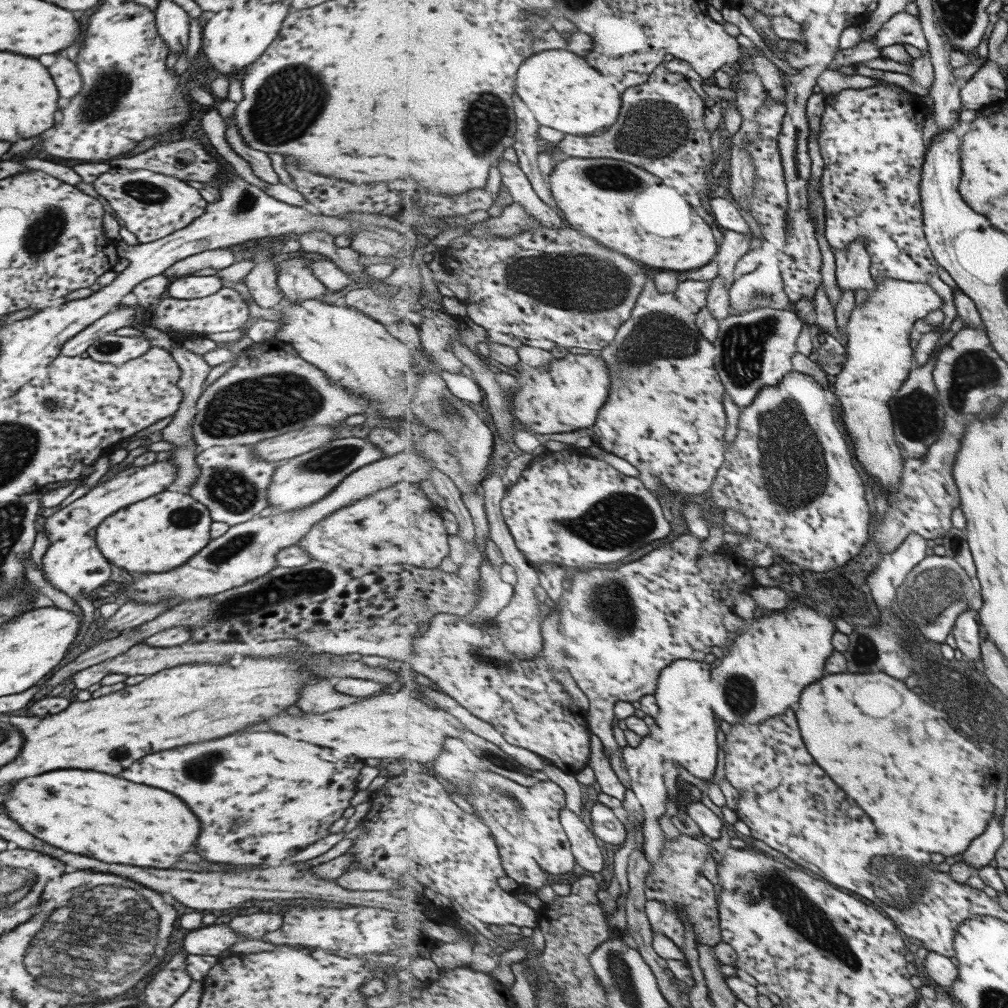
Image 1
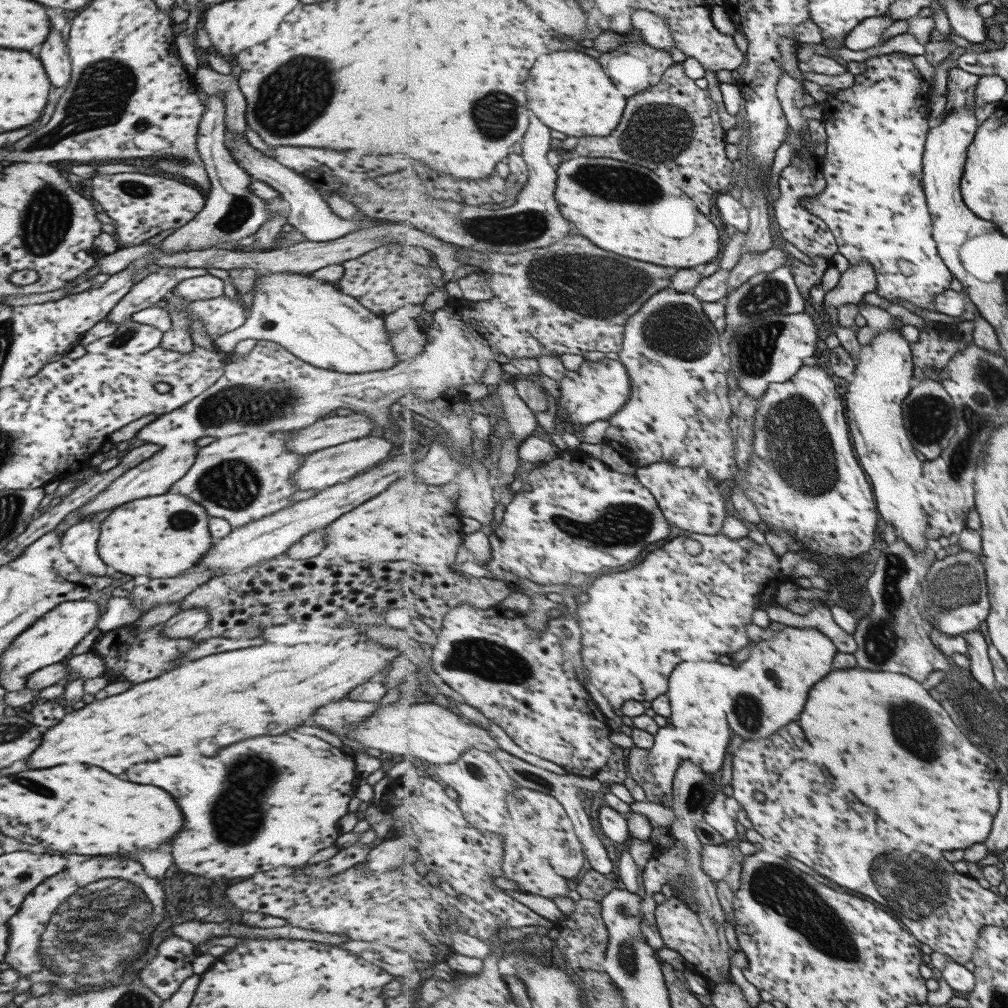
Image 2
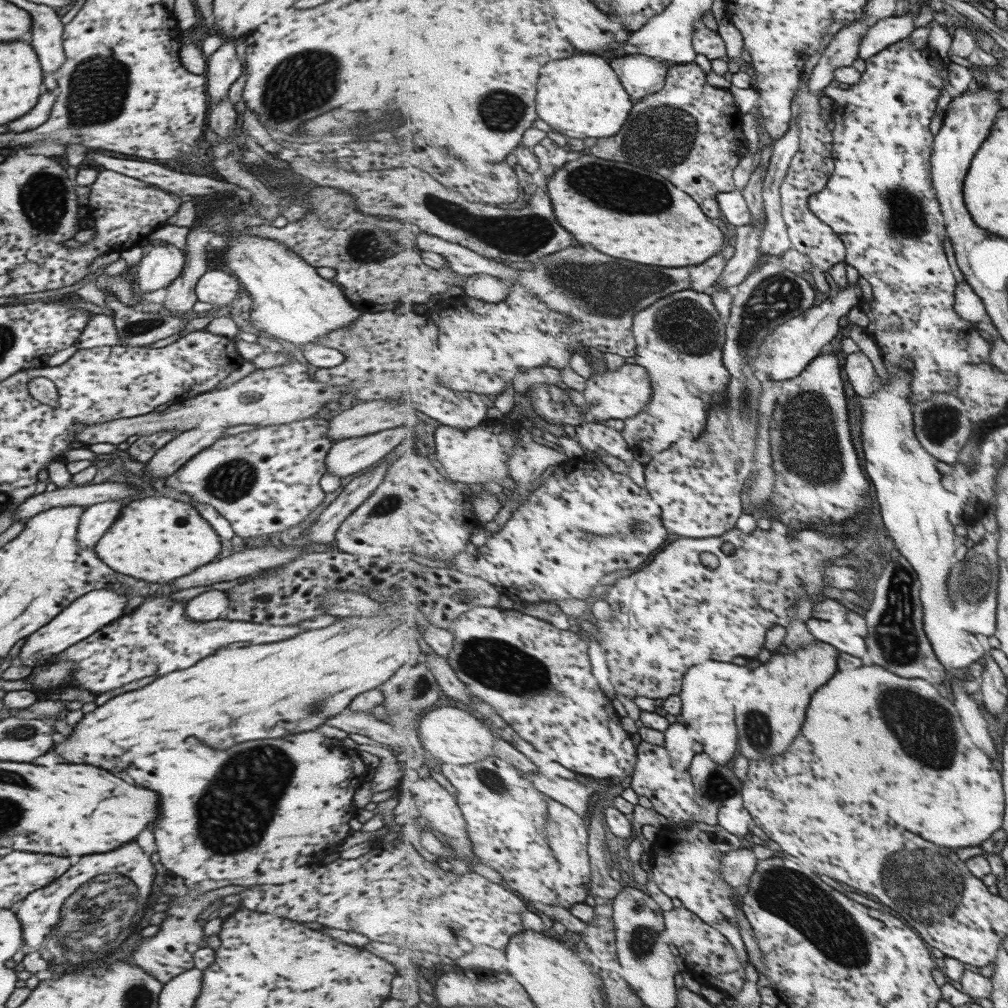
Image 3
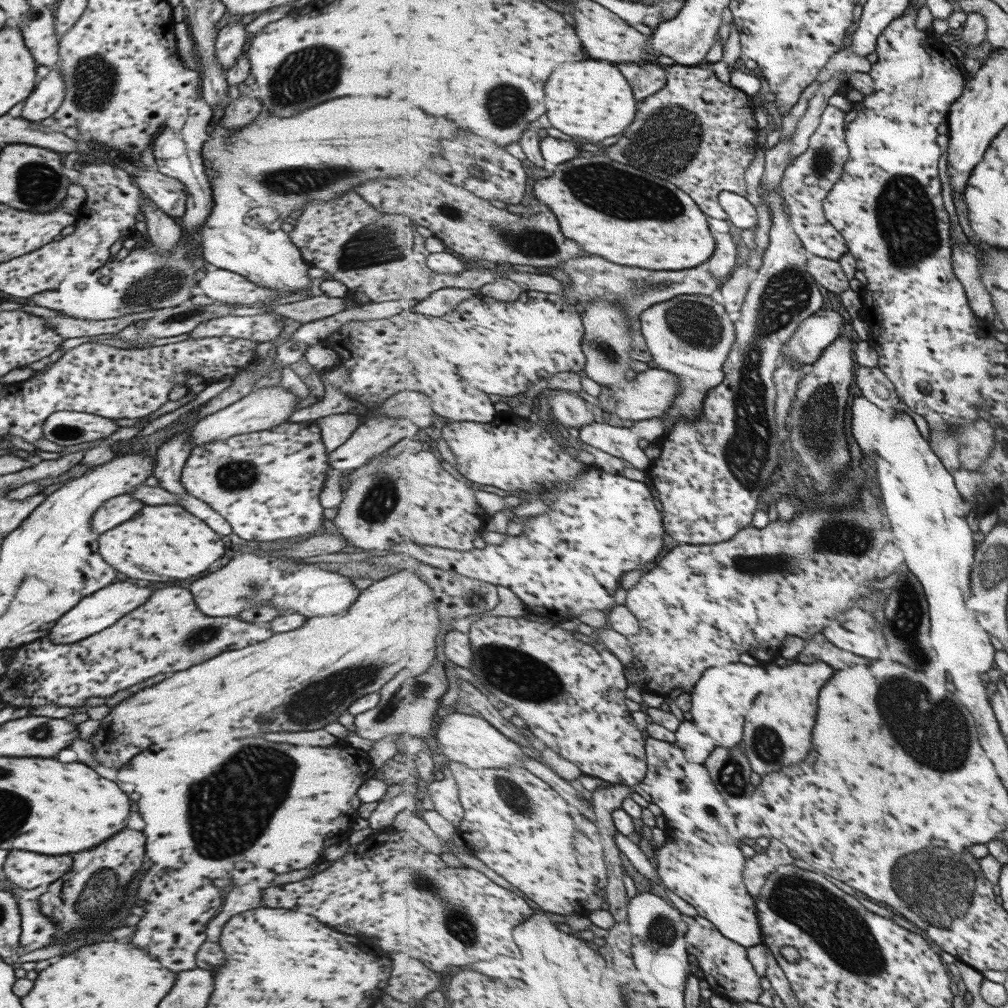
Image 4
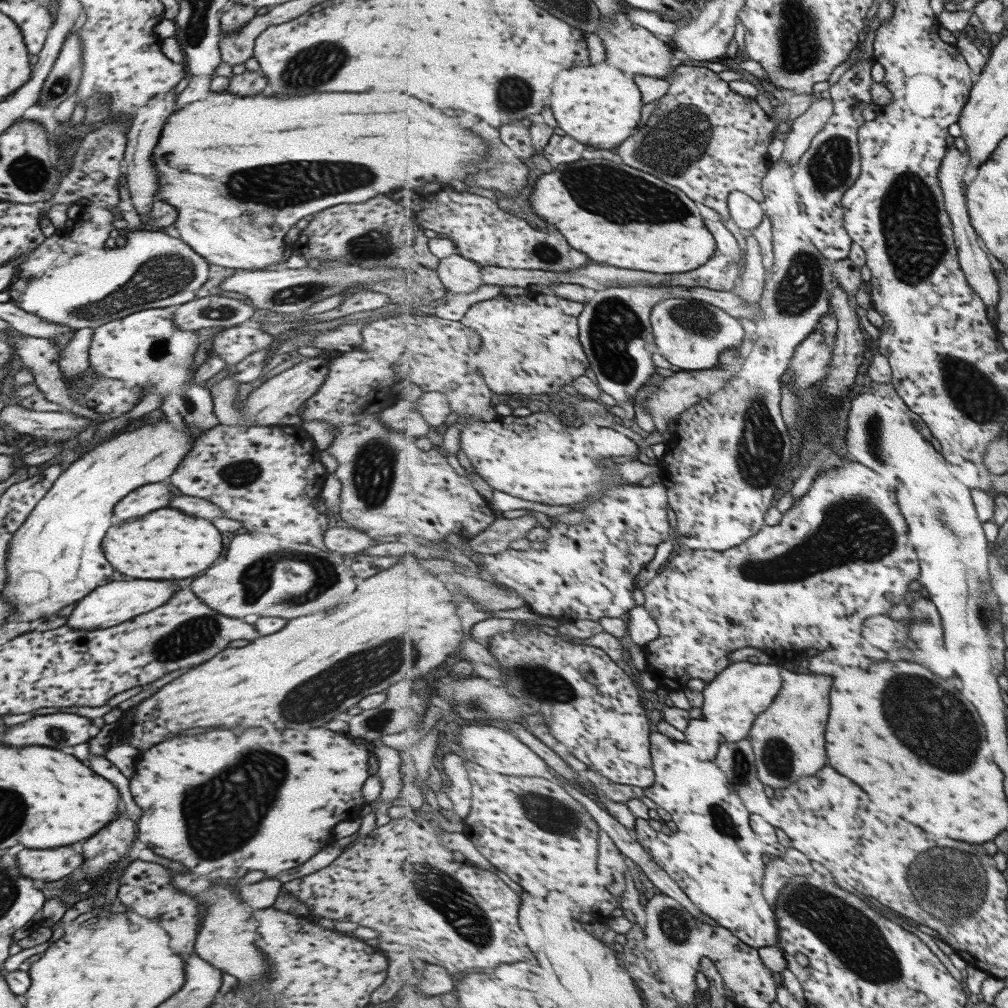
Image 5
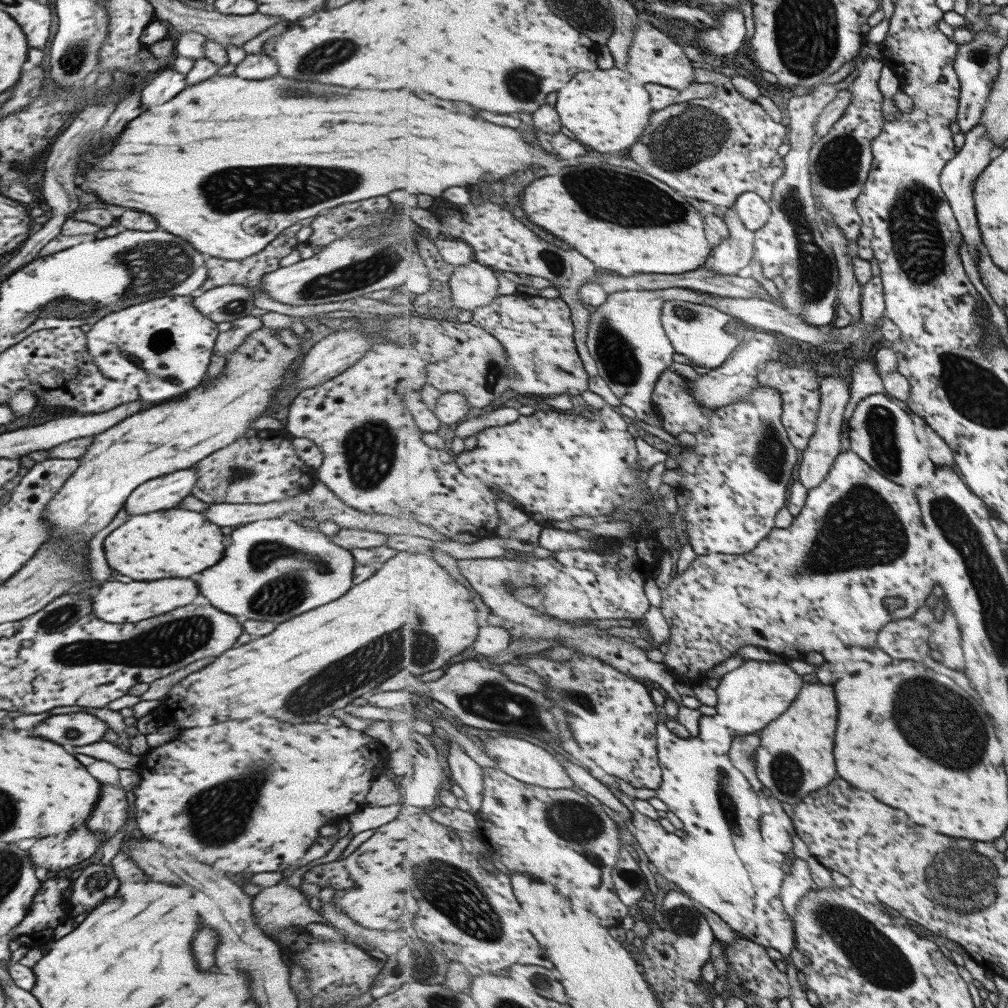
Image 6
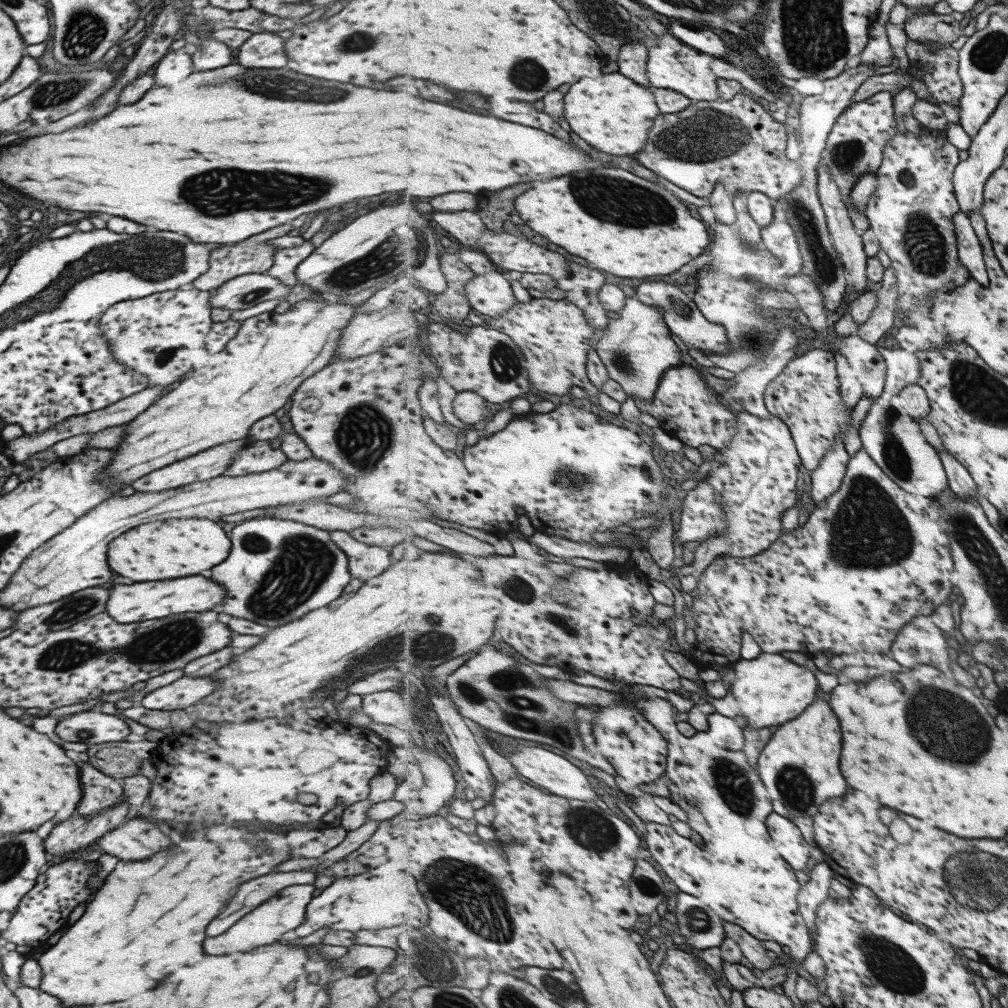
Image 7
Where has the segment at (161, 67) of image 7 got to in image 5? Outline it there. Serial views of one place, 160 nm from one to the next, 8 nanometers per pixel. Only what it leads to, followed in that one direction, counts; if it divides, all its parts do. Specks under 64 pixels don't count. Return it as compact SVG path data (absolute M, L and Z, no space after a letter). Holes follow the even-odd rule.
M173 89L163 91L163 94L157 93L151 102L143 108L137 110L137 114L133 116L131 120L131 126L129 126L129 132L127 132L127 146L125 146L125 179L130 192L131 204L142 218L148 217L149 204L153 202L153 196L155 195L155 170L151 170L151 162L149 162L149 154L151 154L151 148L155 146L155 140L159 138L159 130L165 122L165 118L173 112Z

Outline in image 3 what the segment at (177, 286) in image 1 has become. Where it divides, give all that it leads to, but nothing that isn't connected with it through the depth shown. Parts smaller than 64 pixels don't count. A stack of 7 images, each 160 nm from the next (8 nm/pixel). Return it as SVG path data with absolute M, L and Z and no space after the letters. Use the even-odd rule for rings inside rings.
M217 269L206 270L195 285L194 293L199 302L228 305L238 297L243 288L233 276Z

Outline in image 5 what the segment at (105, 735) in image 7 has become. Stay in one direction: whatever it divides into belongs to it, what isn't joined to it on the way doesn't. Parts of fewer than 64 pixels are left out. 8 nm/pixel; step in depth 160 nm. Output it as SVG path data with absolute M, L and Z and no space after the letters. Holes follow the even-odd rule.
M56 713L35 715L27 722L9 728L1 744L9 746L49 746L61 750L63 746L75 746L89 738L91 721L87 717L73 713Z

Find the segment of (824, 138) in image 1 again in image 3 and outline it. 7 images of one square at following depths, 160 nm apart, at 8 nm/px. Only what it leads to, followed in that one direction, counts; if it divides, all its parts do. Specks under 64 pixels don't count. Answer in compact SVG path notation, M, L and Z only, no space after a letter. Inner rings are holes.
M903 39L889 45L885 50L868 58L866 61L868 69L862 73L859 84L853 84L843 89L839 88L838 83L834 81L824 90L826 96L841 106L839 114L843 115L835 116L835 120L837 118L841 118L841 120L837 120L839 128L833 130L834 153L831 160L835 163L835 172L831 175L828 185L820 193L814 194L810 198L809 206L825 224L831 226L841 237L847 249L845 261L853 266L872 286L874 299L867 302L867 306L865 306L866 316L870 320L870 324L866 328L866 333L873 337L877 347L881 350L881 356L884 358L888 373L899 373L902 367L900 365L902 364L902 360L906 360L906 358L913 360L912 364L914 364L915 368L911 370L911 375L914 377L911 378L910 402L915 405L925 402L928 398L934 398L934 394L938 394L938 392L956 394L959 384L961 384L959 382L959 372L966 365L973 364L974 362L993 363L991 358L992 344L987 342L985 338L980 339L979 334L976 333L979 332L979 328L977 328L975 323L964 320L959 316L958 312L955 312L958 283L955 280L955 276L953 276L953 270L951 270L951 264L949 264L947 252L945 252L945 238L948 236L946 218L944 217L942 204L939 202L938 192L936 191L933 180L932 156L934 156L934 138L936 136L933 135L931 128L929 128L931 126L930 118L935 116L939 98L941 98L941 90L943 90L944 86L946 89L949 89L948 77L947 85L945 84L945 80L941 78L941 68L945 67L949 70L949 64L944 64L943 58L929 48L915 48L915 45L912 45L911 39Z

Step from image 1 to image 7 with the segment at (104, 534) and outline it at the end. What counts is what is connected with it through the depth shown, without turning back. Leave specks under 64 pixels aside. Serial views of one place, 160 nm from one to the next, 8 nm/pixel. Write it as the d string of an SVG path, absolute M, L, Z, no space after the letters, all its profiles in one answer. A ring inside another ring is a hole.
M163 520L135 526L115 540L107 550L107 564L119 576L131 578L133 582L167 580L199 574L223 562L229 552L229 538L211 520Z

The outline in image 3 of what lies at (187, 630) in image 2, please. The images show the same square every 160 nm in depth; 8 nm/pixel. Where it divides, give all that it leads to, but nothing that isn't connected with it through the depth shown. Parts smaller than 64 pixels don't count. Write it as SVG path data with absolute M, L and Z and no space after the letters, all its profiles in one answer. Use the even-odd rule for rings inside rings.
M205 590L185 603L184 613L194 621L208 621L219 618L228 607L225 591Z

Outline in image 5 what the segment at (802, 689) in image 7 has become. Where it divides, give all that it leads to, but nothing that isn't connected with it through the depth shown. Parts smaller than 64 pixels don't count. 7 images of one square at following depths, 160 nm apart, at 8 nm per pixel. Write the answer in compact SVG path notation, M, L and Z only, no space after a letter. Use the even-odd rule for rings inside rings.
M775 660L768 664L739 661L731 664L725 672L721 672L715 680L712 680L711 684L705 686L707 688L703 689L705 704L701 706L702 718L713 724L727 742L739 742L750 736L758 716L770 710L782 692L784 680L782 668Z

